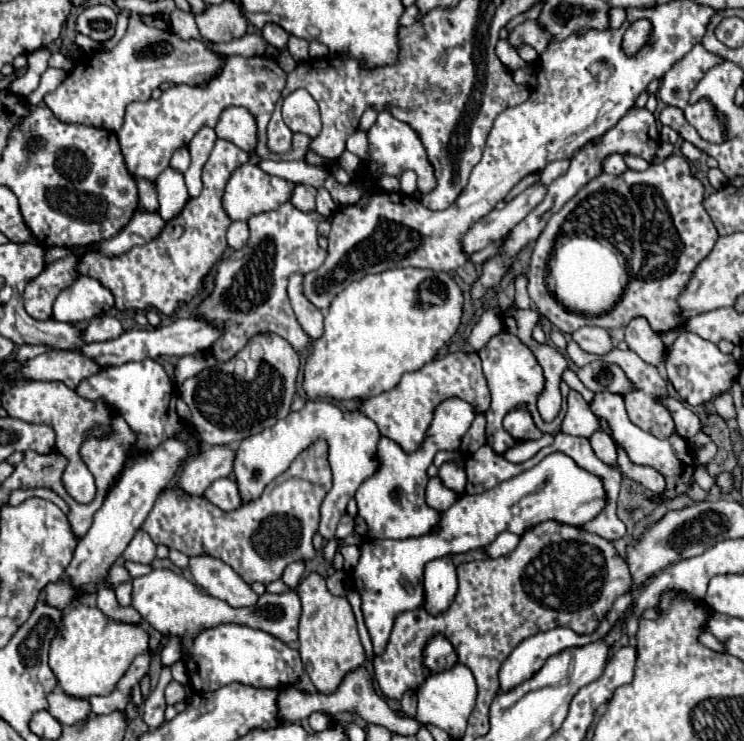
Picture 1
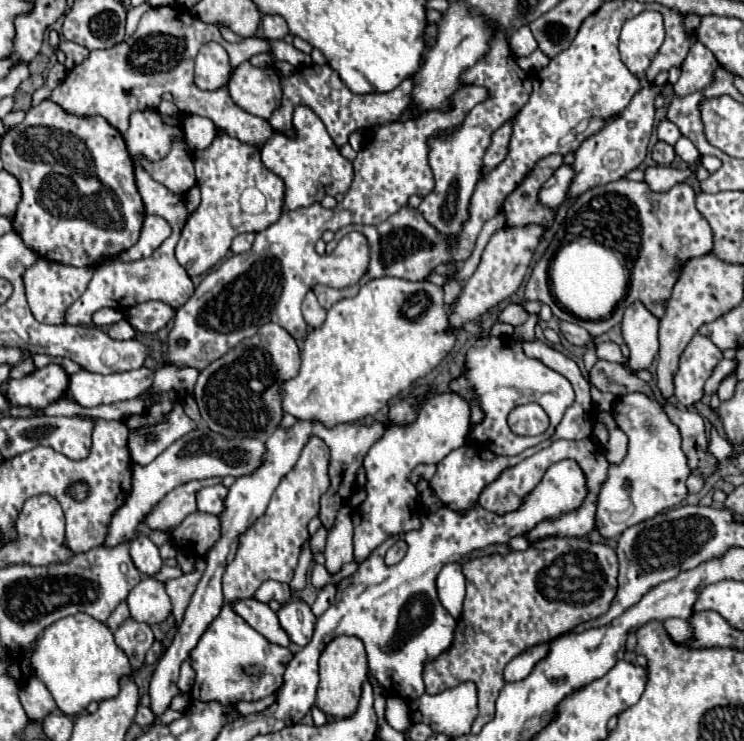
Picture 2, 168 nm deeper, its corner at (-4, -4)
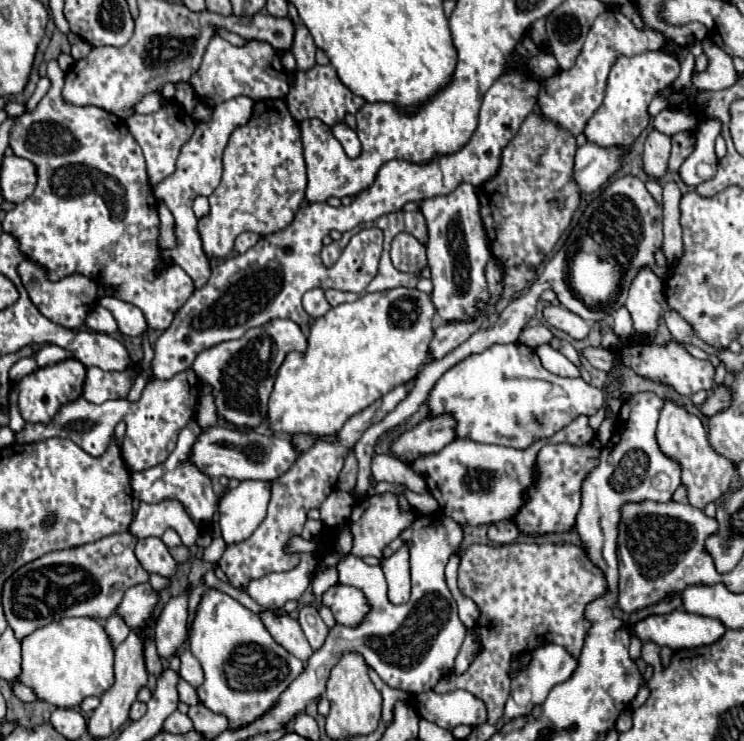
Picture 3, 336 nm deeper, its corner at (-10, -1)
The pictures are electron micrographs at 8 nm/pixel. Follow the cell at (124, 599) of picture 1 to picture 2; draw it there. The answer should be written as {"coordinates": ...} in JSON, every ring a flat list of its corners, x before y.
{"coordinates":[[121,602,121,604,113,610,113,614,107,618,107,622,105,622,105,624,115,632,115,630,117,630,117,628,127,620,127,618,129,618,129,608,127,608,127,604,125,604,125,602]]}

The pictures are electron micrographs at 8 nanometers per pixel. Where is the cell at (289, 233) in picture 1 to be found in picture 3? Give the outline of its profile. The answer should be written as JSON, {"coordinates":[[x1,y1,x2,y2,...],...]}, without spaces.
{"coordinates":[[501,75,483,97,477,129,457,153,435,155,435,159,427,163,391,159,379,167,373,185,361,191,349,207,337,209,329,203,307,203,297,211,295,219,285,229,261,237,251,251,225,259,213,267,207,285,189,297,189,301,177,311,171,327,157,339,151,365,153,377,171,379,181,371,191,369,201,351,223,341,239,339,247,329,259,327,271,319,291,319,307,333,309,315,301,305,301,297,309,289,333,287,339,291,361,293,377,275,381,255,365,255,365,263,357,263,357,271,331,271,319,257,321,239,331,233,331,229,357,227,365,219,379,219,387,213,399,211,409,201,421,203,423,199,435,195,447,195,463,181,475,187,479,187,479,183,487,183,487,179,499,171,503,147,511,143,521,123,535,109,539,87,539,81,533,77,525,79,523,75]]}

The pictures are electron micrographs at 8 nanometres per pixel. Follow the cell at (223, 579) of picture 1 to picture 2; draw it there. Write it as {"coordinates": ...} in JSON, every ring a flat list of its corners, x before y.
{"coordinates":[[253,598,249,600,241,600,241,602,235,602,231,604,233,610,245,618,247,624,251,624,259,634,263,634,269,642,277,644,277,646,285,646,289,648,291,646,291,640,287,636,287,632,281,628,279,624,279,618,277,614,267,606,267,604,261,604]]}

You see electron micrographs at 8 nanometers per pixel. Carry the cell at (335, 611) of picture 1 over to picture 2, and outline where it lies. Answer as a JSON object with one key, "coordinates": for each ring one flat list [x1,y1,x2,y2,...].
{"coordinates":[[341,636,329,642,329,646,323,650,319,660,319,690,317,690,317,706,333,716,333,718,349,718,357,712,359,698,363,692,363,682,367,680,367,658,365,658,365,646,359,638]]}

